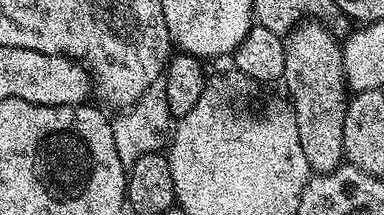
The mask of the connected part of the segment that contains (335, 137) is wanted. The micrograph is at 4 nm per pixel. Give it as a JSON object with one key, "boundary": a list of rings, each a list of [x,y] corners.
{"boundary":[[[305,20],[297,24],[286,35],[286,68],[282,86],[288,89],[288,98],[292,101],[290,113],[296,120],[298,140],[302,142],[302,153],[312,174],[325,174],[335,170],[345,161],[344,156],[344,121],[350,101],[350,91],[344,77],[344,51],[341,43],[332,36],[331,30],[319,20]]]}

